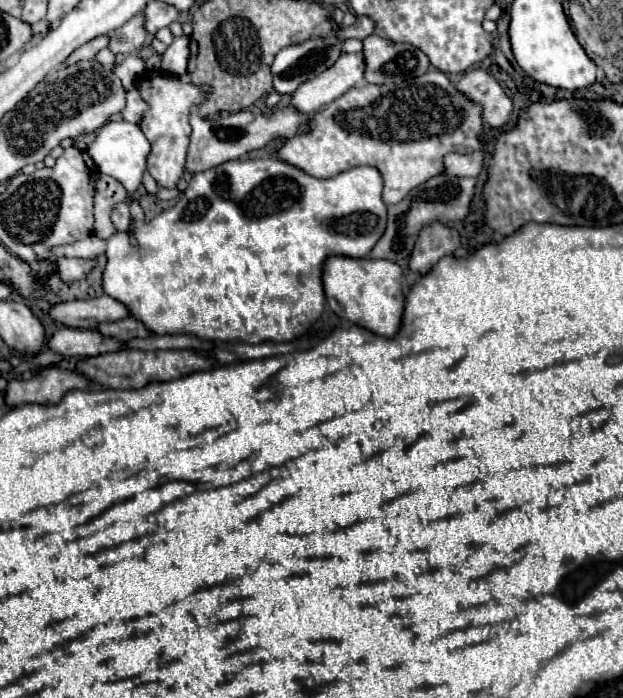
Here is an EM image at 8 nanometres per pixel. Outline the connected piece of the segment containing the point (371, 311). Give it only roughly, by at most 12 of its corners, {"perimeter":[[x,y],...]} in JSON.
{"perimeter":[[329,256],[327,304],[387,338],[405,306],[399,264]]}

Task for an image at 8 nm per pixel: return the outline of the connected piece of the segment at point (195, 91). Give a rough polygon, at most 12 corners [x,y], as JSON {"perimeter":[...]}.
{"perimeter":[[165,72],[137,80],[147,168],[173,188],[185,172],[189,114],[205,84]]}

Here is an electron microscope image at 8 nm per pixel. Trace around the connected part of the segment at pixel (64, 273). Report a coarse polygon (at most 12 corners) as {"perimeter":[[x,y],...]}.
{"perimeter":[[59,260],[59,276],[65,282],[83,278],[95,260]]}

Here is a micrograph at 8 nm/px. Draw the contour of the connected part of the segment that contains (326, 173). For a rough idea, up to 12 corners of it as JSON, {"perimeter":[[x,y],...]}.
{"perimeter":[[443,72],[351,88],[277,158],[315,178],[375,166],[397,204],[479,150]]}

